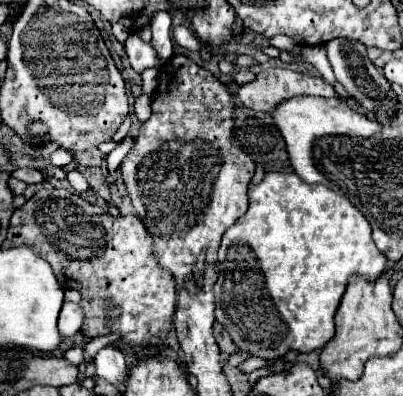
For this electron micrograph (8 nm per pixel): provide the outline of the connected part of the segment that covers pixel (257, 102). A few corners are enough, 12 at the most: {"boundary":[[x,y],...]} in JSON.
{"boundary":[[287,68],[259,72],[235,96],[271,112],[293,96],[335,96],[315,76]]}

